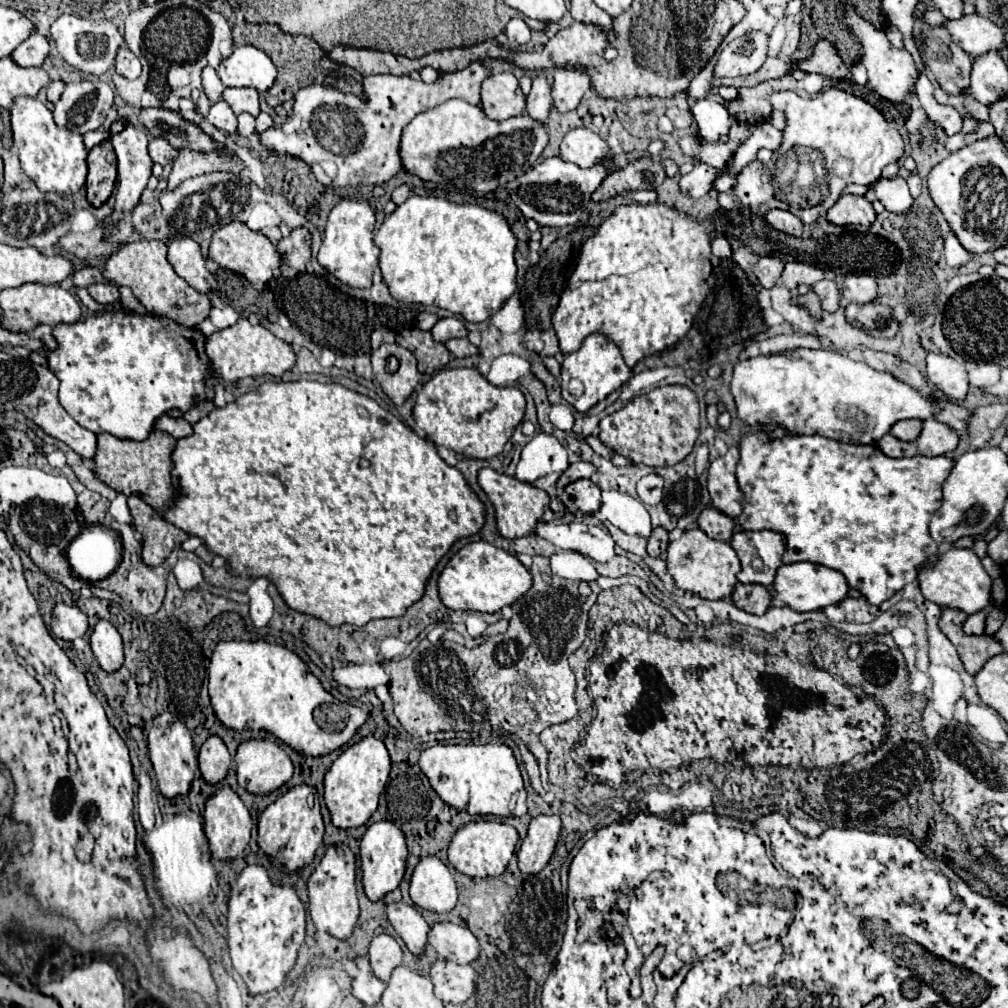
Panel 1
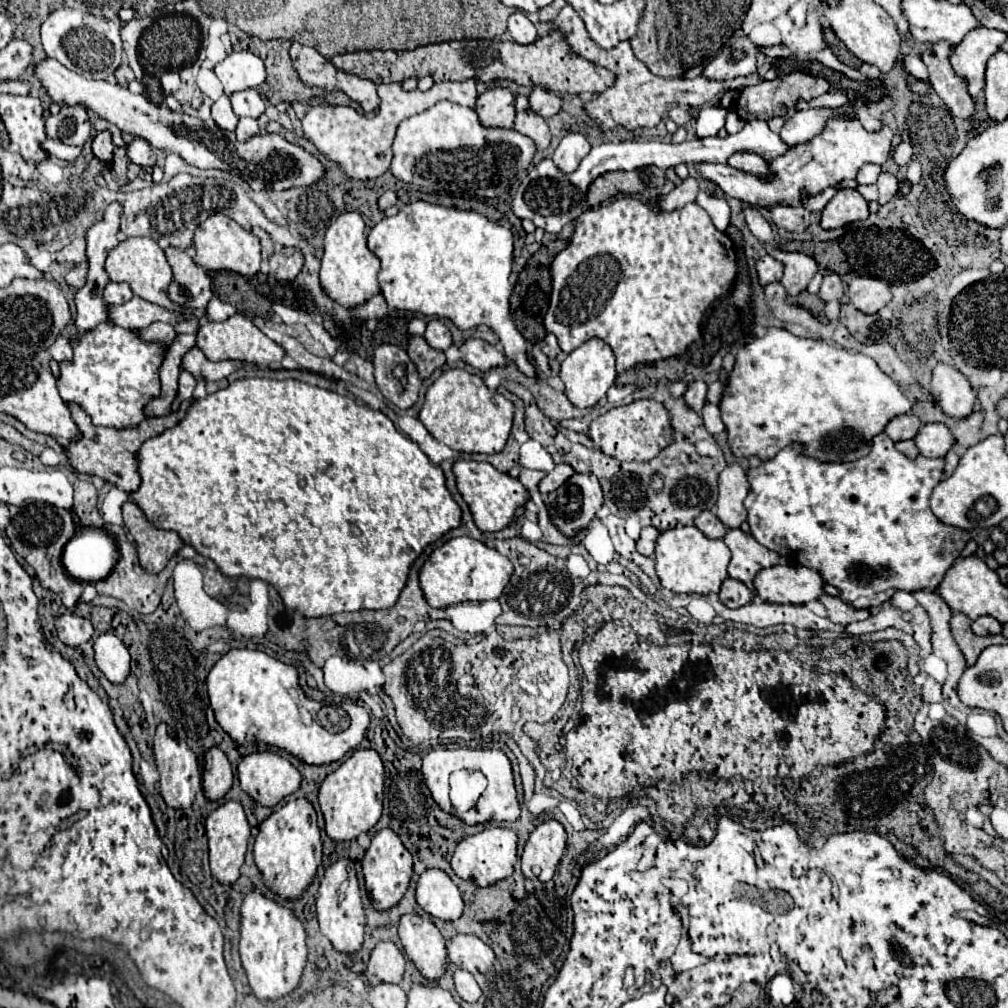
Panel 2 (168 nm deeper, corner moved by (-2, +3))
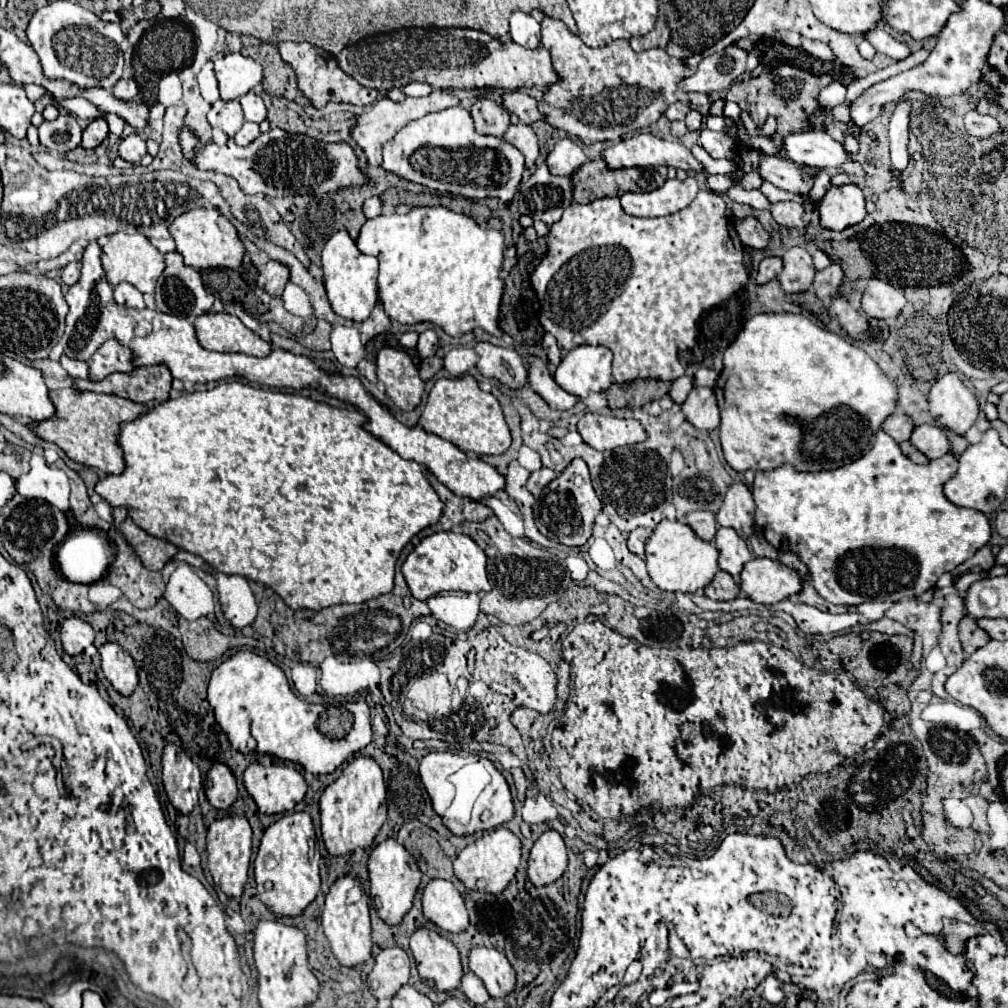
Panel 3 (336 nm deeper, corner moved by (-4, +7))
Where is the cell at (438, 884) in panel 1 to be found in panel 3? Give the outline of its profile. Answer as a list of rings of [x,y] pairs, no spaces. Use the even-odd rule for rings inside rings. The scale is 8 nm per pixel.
[[[432,879],[422,893],[424,915],[444,931],[460,933],[468,927],[468,911],[452,881]]]

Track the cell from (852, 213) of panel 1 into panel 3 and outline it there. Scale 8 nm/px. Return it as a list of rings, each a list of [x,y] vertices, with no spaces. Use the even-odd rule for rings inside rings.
[[[856,185],[830,187],[818,207],[818,213],[820,225],[824,229],[842,231],[850,225],[860,223],[866,217],[864,195]]]

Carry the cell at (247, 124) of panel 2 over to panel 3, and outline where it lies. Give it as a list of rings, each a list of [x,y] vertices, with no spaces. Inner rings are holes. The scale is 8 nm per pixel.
[[[244,123],[242,129],[234,135],[234,139],[236,139],[238,145],[248,145],[248,143],[252,143],[258,135],[260,135],[260,127],[258,127],[256,123]]]

